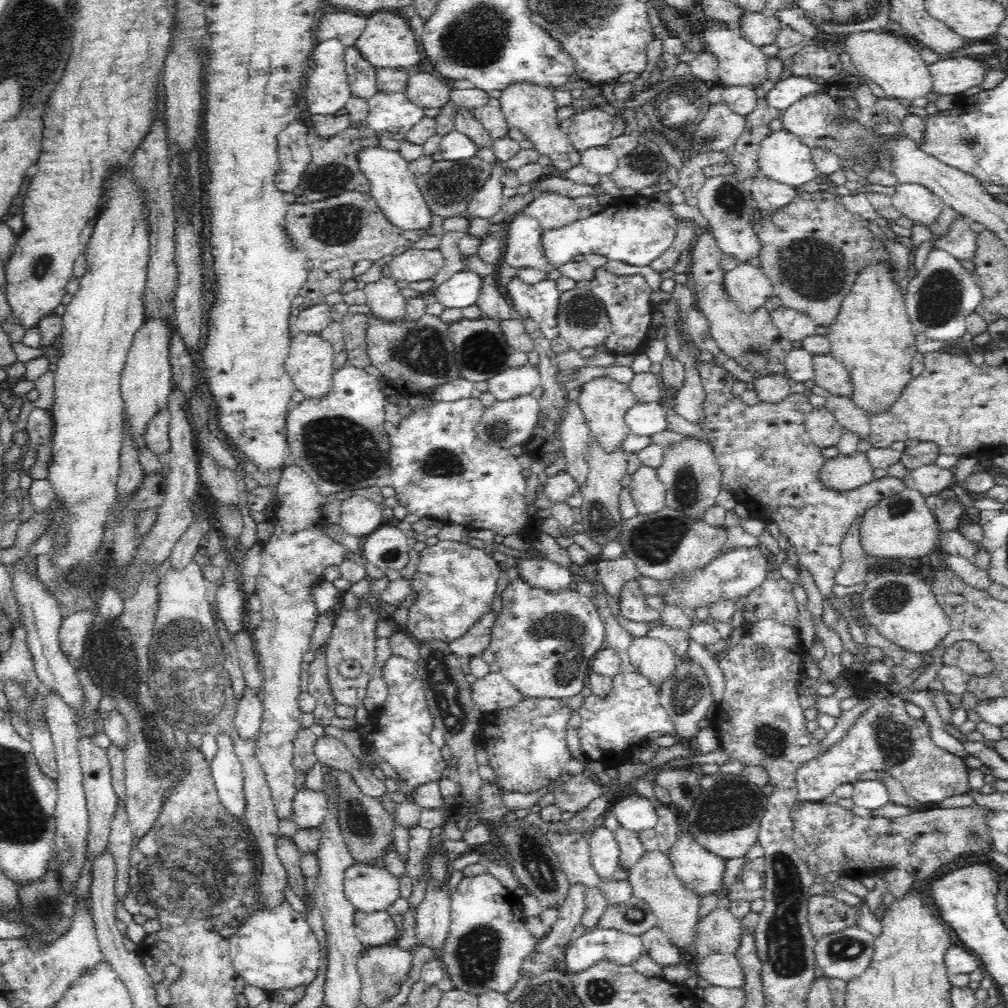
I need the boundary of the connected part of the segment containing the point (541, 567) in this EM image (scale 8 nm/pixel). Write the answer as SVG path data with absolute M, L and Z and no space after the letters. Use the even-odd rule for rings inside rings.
M520 558L517 568L520 579L524 579L530 587L558 591L566 589L574 581L568 568L546 559Z

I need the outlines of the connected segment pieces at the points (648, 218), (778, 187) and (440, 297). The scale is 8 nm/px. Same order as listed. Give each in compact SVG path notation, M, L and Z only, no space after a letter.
M640 194L631 197L613 197L599 213L576 220L560 230L545 230L541 243L547 260L555 268L568 264L580 254L598 254L608 261L623 262L635 267L649 264L668 250L674 242L678 218L673 211L653 198Z
M764 176L755 178L751 182L750 190L755 207L763 212L763 215L772 215L788 206L796 196L796 190L792 187L774 182Z
M466 269L458 271L435 289L434 301L444 308L466 308L479 297L482 277Z

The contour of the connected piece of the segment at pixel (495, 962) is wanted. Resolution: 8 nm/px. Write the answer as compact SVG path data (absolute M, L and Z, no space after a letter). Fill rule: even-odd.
M482 873L474 876L463 876L450 894L450 926L444 946L438 953L438 958L443 962L448 980L452 988L476 995L485 990L492 989L505 995L516 986L522 977L521 970L524 959L530 956L536 948L536 939L526 927L526 916L522 908L521 897L504 887L491 873Z

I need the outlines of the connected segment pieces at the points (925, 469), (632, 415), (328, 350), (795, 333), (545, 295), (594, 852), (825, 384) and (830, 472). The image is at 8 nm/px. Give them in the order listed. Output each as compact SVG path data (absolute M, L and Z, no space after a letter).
M936 463L926 464L914 470L908 470L902 481L905 487L919 490L928 497L938 494L945 488L952 488L956 483L953 472L953 469L940 468Z
M636 403L629 411L626 411L626 424L632 434L636 436L654 436L662 430L666 430L666 413L658 403Z
M299 332L291 338L285 369L306 399L325 397L333 385L334 350L320 335Z
M782 304L774 312L771 312L771 319L780 336L785 339L803 341L816 334L814 331L816 323L810 317Z
M516 276L506 281L506 285L517 312L537 323L548 340L557 338L559 330L556 314L561 292L556 287L556 281L546 278L529 285Z
M598 826L589 839L591 863L600 878L611 878L619 866L620 849L615 832Z
M832 355L813 356L813 367L816 385L828 390L829 395L851 398L854 387L850 373Z
M856 451L847 457L839 454L824 460L818 479L824 487L841 494L865 486L870 487L875 480L873 469L863 451Z

